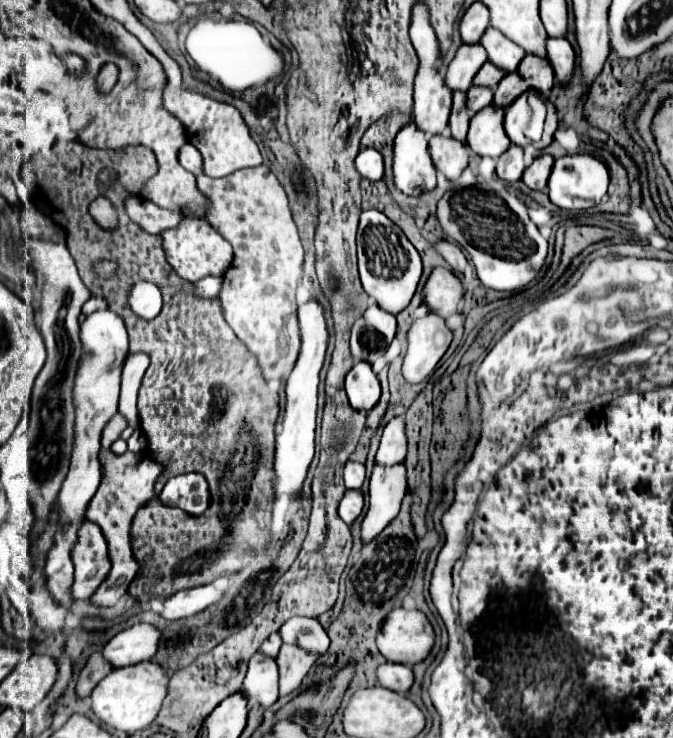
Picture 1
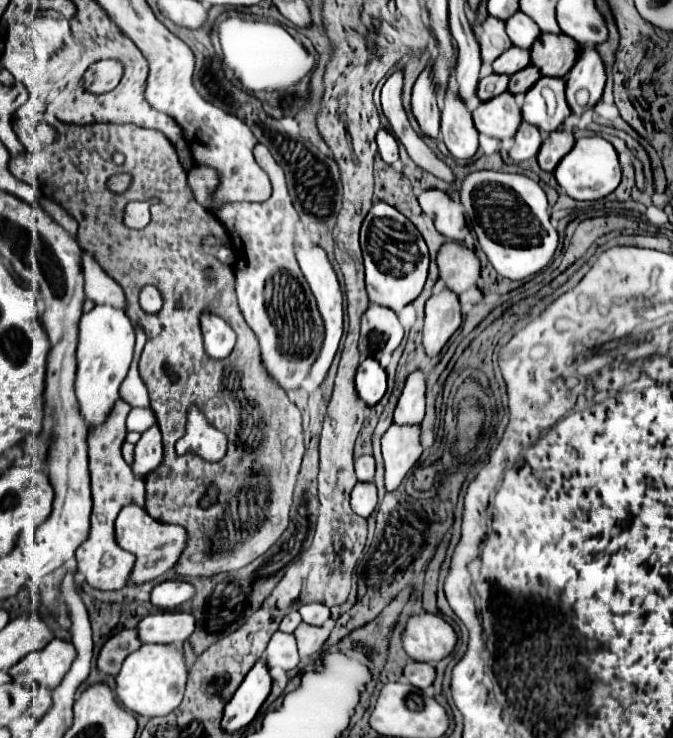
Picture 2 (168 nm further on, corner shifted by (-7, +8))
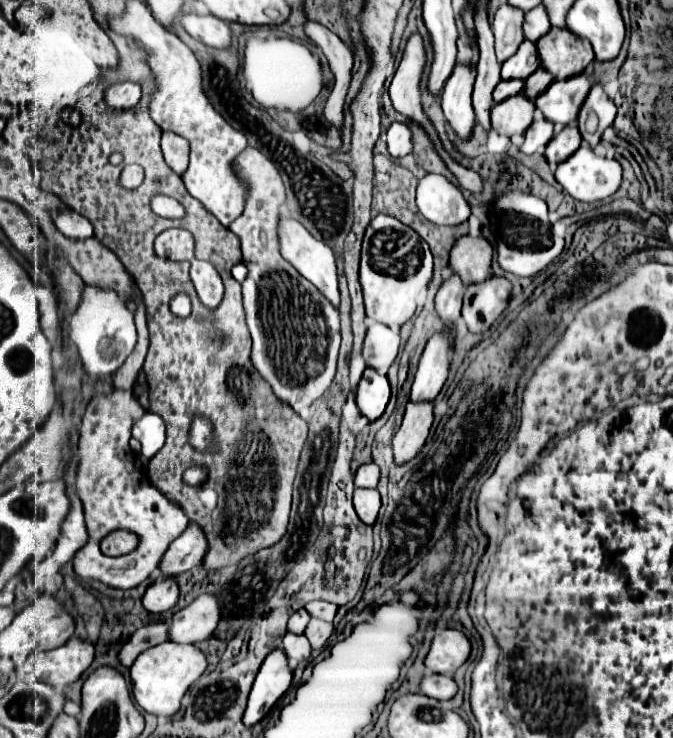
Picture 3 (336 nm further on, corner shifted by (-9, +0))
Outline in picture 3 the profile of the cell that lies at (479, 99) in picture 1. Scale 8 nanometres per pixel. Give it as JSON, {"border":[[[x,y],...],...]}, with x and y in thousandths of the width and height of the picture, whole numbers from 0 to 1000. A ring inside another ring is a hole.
{"border":[[[746,108],[734,122],[734,138],[746,138],[764,127],[773,127],[779,119],[779,108]]]}

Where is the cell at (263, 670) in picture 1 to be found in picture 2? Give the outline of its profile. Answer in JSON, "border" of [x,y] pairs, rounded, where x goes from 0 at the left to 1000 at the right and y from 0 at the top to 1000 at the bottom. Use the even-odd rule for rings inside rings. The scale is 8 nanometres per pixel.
{"border":[[[410,856],[398,870],[392,892],[395,892],[395,902],[401,908],[416,905],[416,908],[428,911],[428,908],[440,905],[443,902],[443,881],[440,881],[437,862]]]}

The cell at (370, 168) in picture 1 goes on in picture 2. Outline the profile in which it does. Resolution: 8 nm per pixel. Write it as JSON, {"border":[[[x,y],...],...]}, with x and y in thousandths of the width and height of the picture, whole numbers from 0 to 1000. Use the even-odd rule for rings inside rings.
{"border":[[[562,176],[559,182],[562,209],[574,222],[585,222],[591,217],[591,190],[577,176]]]}

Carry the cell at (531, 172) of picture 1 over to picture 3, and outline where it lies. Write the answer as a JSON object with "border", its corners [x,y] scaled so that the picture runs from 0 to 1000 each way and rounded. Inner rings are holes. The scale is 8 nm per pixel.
{"border":[[[838,171],[817,192],[814,192],[814,201],[811,201],[811,217],[826,225],[832,222],[835,217],[847,214],[859,201],[862,201],[862,179],[856,171]]]}

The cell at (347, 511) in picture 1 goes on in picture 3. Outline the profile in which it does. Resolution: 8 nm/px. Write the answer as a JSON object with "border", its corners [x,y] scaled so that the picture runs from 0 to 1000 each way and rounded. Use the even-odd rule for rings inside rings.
{"border":[[[529,661],[526,664],[526,688],[529,688],[529,696],[535,699],[535,705],[541,710],[556,710],[559,699],[562,699],[562,691],[565,691],[562,664]]]}

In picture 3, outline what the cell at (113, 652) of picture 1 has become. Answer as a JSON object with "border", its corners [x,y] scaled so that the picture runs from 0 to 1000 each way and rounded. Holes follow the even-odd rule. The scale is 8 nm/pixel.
{"border":[[[300,805],[253,840],[253,867],[267,873],[291,873],[309,867],[330,837],[330,821],[321,805]]]}

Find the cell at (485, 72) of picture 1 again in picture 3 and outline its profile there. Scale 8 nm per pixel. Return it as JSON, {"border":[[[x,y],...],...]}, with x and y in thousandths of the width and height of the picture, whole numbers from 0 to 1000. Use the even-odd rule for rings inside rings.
{"border":[[[779,54],[764,76],[758,76],[746,87],[746,108],[761,108],[761,106],[785,106],[796,92],[802,89],[802,79],[796,70],[796,60],[788,54]]]}

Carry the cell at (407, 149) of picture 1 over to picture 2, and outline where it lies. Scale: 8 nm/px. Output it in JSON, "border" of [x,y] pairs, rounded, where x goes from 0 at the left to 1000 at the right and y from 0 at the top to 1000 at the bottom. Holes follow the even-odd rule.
{"border":[[[639,89],[624,100],[612,122],[612,154],[624,168],[624,176],[639,190],[651,190],[654,173],[654,149],[651,133],[645,130],[645,119],[639,119]]]}

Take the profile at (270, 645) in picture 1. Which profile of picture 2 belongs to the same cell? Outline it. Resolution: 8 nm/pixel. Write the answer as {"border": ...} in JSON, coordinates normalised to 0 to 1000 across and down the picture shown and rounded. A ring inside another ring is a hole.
{"border":[[[431,829],[428,835],[422,835],[422,840],[416,843],[416,856],[425,856],[425,859],[434,859],[440,854],[440,848],[449,843],[449,837],[443,835],[443,829]]]}

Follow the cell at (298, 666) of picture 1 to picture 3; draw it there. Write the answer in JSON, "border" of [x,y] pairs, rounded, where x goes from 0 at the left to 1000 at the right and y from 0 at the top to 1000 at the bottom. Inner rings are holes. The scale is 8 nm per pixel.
{"border":[[[464,837],[452,854],[452,859],[458,862],[461,873],[467,881],[475,881],[481,878],[484,867],[493,862],[496,856],[496,848],[490,843],[481,843],[481,840],[473,840],[473,837]]]}

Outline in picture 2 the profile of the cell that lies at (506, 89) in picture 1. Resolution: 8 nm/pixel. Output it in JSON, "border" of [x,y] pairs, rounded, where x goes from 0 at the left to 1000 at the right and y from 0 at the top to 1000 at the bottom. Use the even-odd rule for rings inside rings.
{"border":[[[782,89],[782,92],[776,92],[773,98],[767,98],[767,100],[758,103],[755,122],[758,122],[761,127],[779,127],[782,122],[788,122],[788,119],[796,114],[799,106],[802,106],[799,92],[793,92],[793,89]]]}

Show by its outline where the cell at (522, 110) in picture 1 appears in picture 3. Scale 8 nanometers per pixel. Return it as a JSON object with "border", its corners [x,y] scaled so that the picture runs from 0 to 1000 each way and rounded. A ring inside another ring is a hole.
{"border":[[[871,98],[847,103],[844,108],[820,111],[817,119],[796,136],[796,144],[817,165],[850,168],[859,160],[859,149],[868,141],[880,111]]]}

